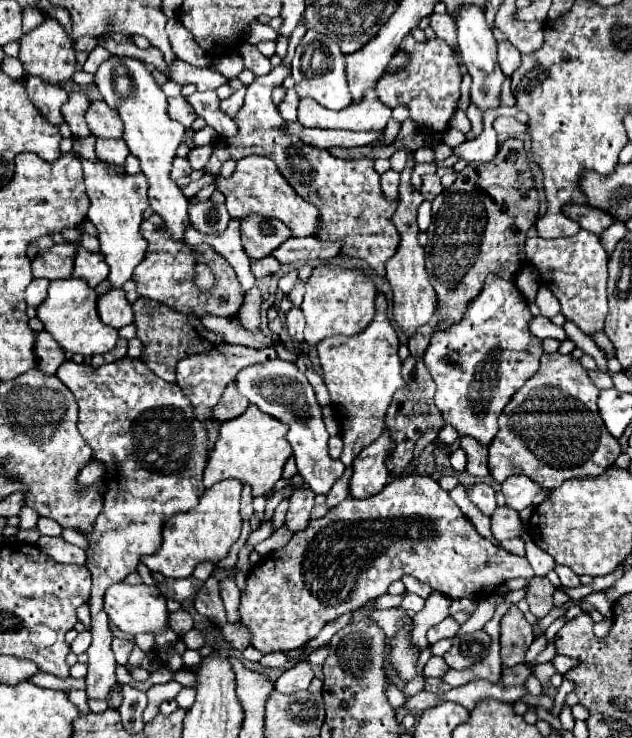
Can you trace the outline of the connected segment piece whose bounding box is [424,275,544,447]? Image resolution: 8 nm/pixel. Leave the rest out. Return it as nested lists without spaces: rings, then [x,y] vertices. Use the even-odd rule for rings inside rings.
[[[488,275],[480,295],[466,307],[464,319],[452,325],[448,331],[436,331],[430,347],[424,353],[424,363],[436,383],[434,405],[440,409],[446,423],[450,423],[462,437],[476,439],[482,447],[488,447],[498,433],[498,417],[510,397],[538,371],[542,357],[542,341],[528,331],[532,313],[526,299],[510,281],[502,281],[496,275]]]

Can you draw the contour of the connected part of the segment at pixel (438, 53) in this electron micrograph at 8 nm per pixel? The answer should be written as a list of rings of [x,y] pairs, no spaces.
[[[412,35],[404,37],[402,49],[406,49],[412,55],[412,61],[404,71],[384,75],[378,79],[376,91],[380,95],[380,101],[390,109],[398,105],[408,105],[410,117],[418,123],[418,129],[428,129],[434,135],[442,135],[448,129],[460,99],[462,73],[454,57],[454,51],[446,41],[432,39],[426,43],[418,43]]]

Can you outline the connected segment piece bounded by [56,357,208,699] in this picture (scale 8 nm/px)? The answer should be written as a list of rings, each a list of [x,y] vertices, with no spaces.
[[[120,359],[98,369],[90,365],[78,365],[74,361],[64,361],[56,371],[56,377],[76,395],[80,407],[78,431],[92,445],[94,459],[102,461],[106,467],[106,495],[104,509],[98,515],[94,529],[88,533],[90,551],[86,567],[92,573],[92,595],[90,595],[90,615],[92,615],[92,645],[88,647],[88,675],[86,675],[86,693],[94,699],[106,699],[110,687],[116,683],[116,659],[112,653],[112,631],[108,625],[108,615],[104,613],[104,593],[108,585],[124,581],[126,575],[136,571],[142,555],[154,553],[162,543],[164,521],[180,511],[190,511],[200,501],[204,491],[202,471],[208,459],[204,449],[208,437],[206,427],[194,419],[194,409],[184,397],[178,385],[166,383],[156,377],[142,359]]]

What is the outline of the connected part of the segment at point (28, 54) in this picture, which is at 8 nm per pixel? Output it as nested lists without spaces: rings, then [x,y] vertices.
[[[46,17],[36,29],[32,29],[28,35],[24,35],[20,39],[20,61],[26,69],[28,75],[38,75],[48,83],[60,85],[62,81],[68,81],[72,77],[72,73],[76,71],[76,53],[74,53],[74,45],[68,37],[68,33],[64,31],[64,27],[58,23],[58,19],[54,17]]]

